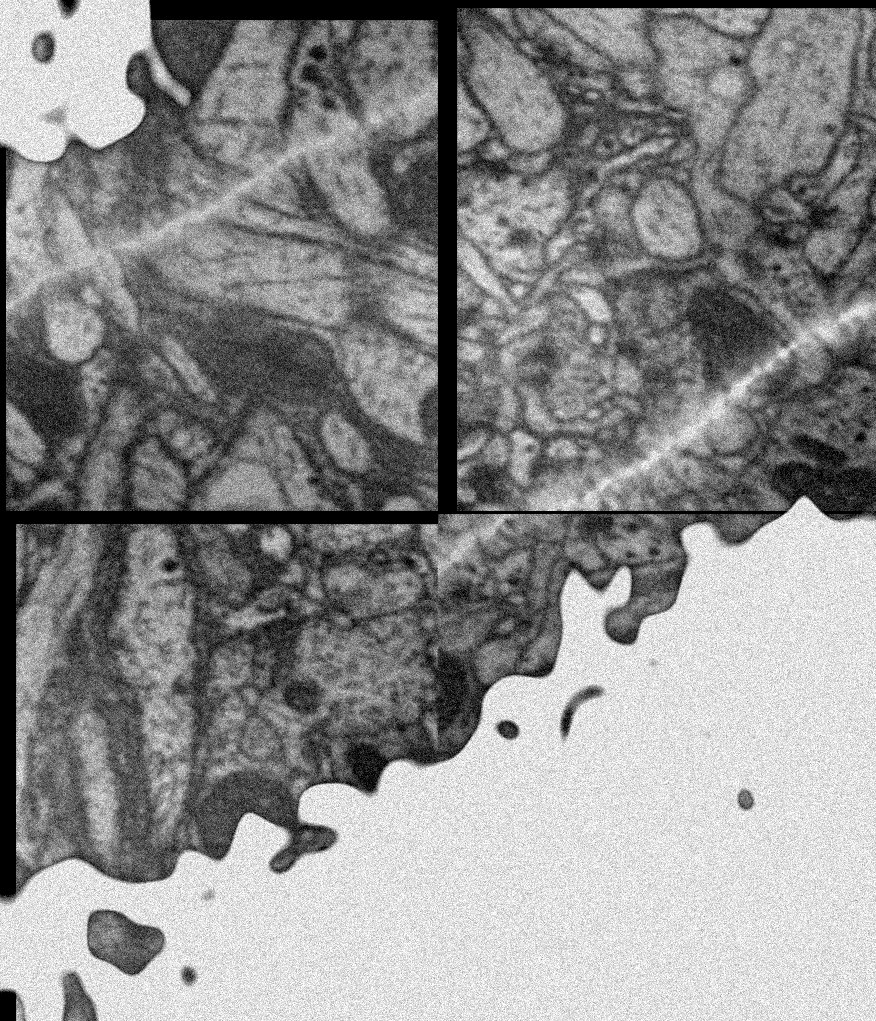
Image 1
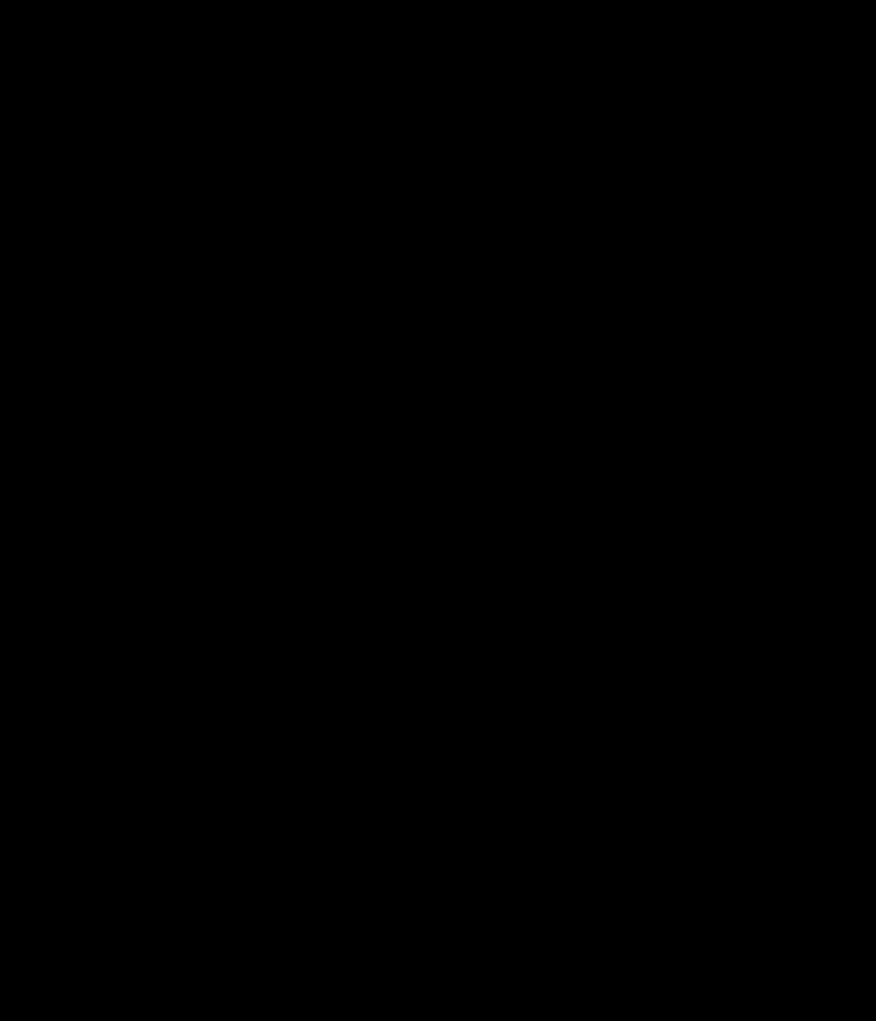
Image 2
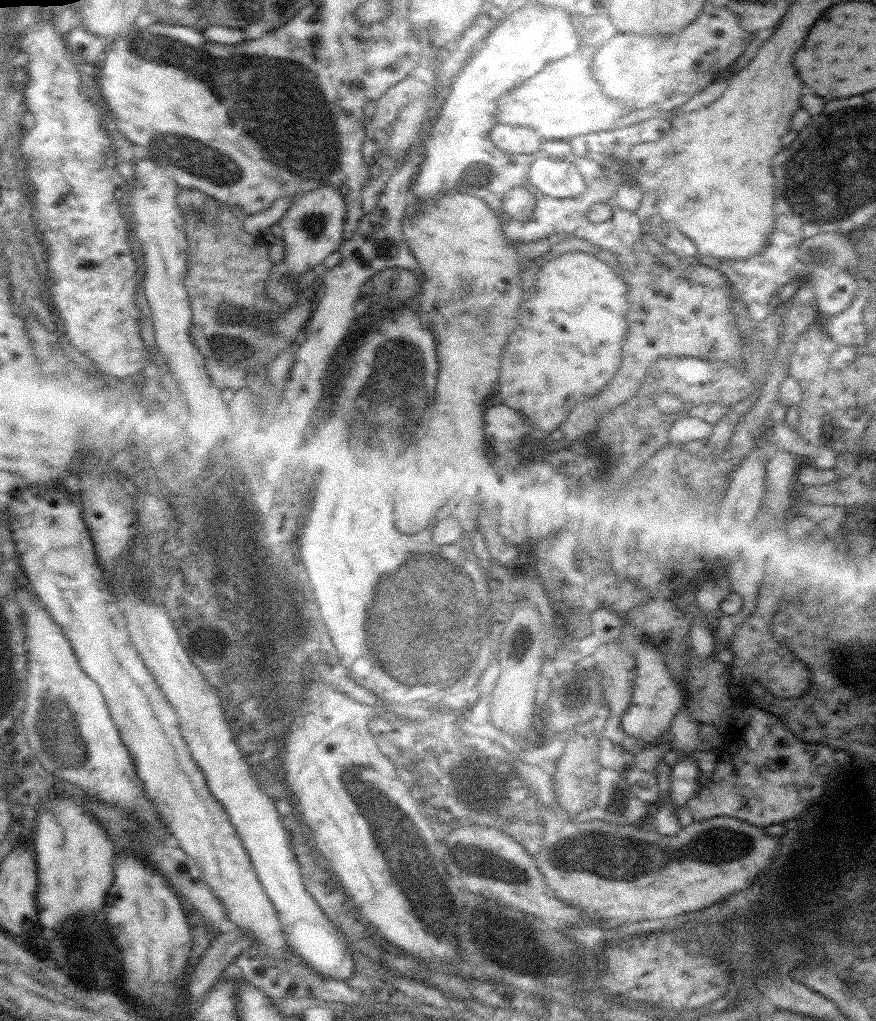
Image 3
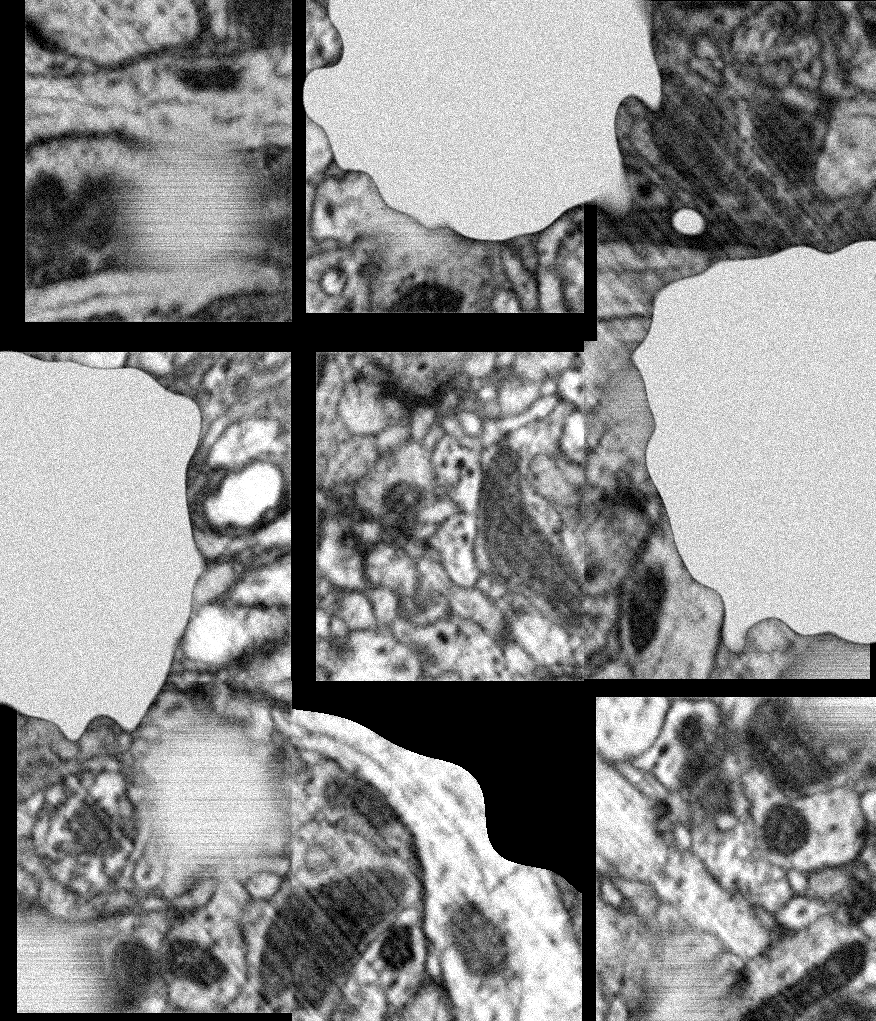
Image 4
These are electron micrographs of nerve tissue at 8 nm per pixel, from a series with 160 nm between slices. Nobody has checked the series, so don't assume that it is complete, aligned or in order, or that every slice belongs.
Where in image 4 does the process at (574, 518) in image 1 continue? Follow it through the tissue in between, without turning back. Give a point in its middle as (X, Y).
(455, 537)

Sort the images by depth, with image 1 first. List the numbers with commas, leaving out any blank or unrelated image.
1, 4, 3

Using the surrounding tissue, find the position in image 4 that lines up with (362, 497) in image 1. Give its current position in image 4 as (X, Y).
(233, 521)

